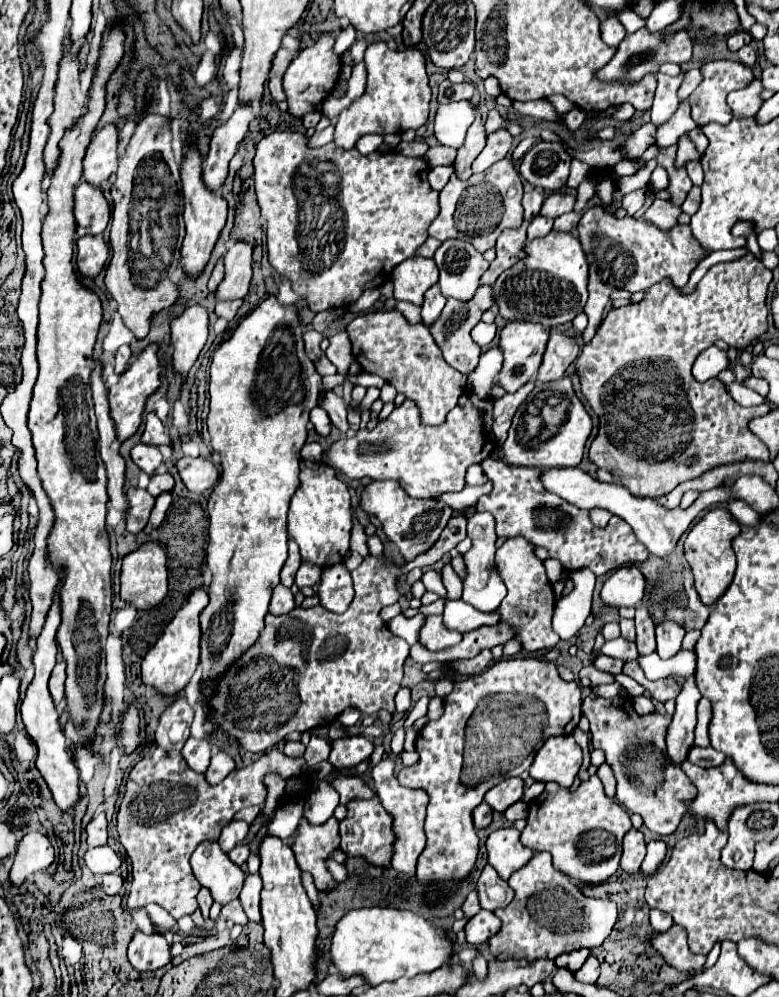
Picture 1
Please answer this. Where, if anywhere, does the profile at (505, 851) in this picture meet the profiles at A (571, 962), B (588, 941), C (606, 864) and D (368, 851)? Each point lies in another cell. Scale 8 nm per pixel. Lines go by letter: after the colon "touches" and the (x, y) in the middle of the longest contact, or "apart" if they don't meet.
A: apart
B: touches (522, 866)
C: touches (525, 844)
D: apart

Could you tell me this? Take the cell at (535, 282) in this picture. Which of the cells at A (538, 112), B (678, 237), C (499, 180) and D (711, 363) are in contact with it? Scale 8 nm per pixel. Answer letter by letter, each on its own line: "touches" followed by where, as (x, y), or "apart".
A: apart
B: touches (588, 268)
C: apart
D: apart

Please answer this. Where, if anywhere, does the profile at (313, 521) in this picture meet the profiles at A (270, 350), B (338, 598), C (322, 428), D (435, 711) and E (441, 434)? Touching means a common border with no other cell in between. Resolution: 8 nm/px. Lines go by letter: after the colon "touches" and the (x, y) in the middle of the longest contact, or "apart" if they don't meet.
A: touches (290, 499)
B: touches (332, 564)
C: apart
D: apart
E: touches (331, 466)

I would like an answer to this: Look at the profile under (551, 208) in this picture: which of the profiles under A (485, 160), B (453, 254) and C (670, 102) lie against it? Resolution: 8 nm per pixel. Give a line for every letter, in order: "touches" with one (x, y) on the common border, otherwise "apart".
A: apart
B: apart
C: apart

